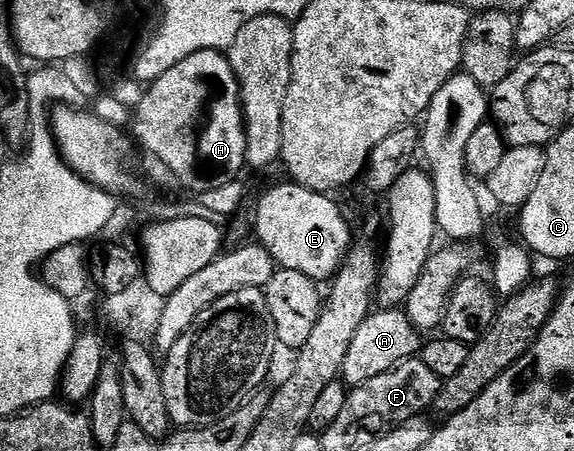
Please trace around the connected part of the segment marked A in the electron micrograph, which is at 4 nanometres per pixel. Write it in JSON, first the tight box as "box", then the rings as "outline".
{"box":[340,308,424,387],"outline":[[[382,308],[377,312],[369,313],[363,320],[348,347],[340,377],[342,382],[347,382],[347,387],[363,386],[368,380],[394,369],[402,362],[411,361],[424,345],[423,339],[418,339],[421,338],[419,331],[415,330],[401,309]]]}

